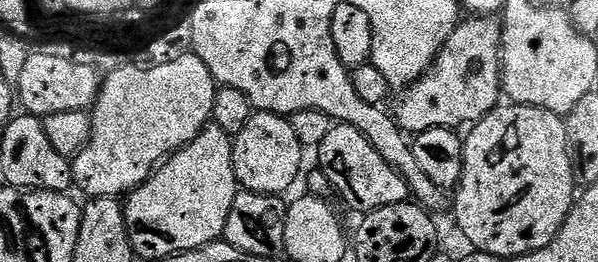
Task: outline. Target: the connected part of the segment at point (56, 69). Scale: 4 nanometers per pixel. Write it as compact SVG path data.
M58 52L30 53L25 60L25 68L21 68L21 76L17 83L17 102L28 114L42 120L57 112L90 111L95 99L99 97L101 85L100 71L79 64L74 57L63 58Z

